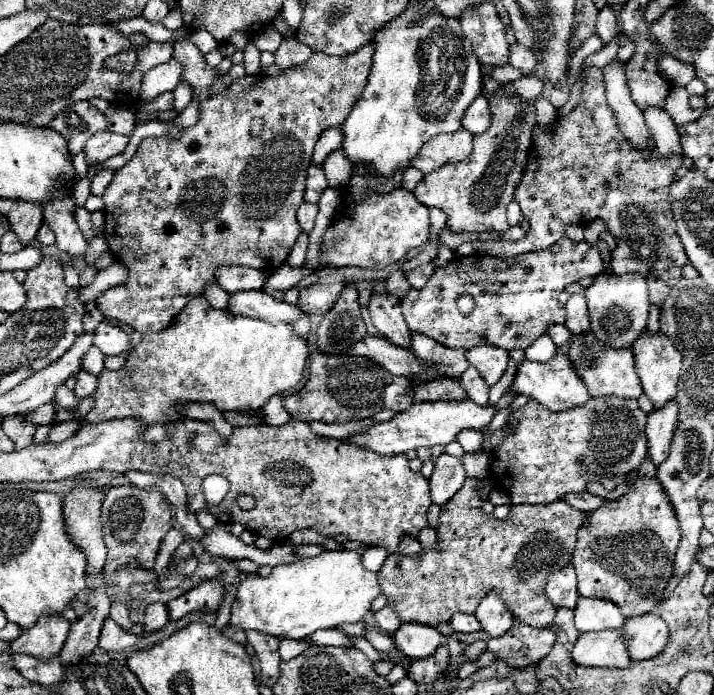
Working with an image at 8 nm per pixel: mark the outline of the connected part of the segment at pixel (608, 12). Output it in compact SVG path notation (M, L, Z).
M606 4L600 12L598 12L598 20L596 20L596 34L602 38L604 44L608 44L612 40L612 34L618 32L618 24L616 24L616 14L614 10Z

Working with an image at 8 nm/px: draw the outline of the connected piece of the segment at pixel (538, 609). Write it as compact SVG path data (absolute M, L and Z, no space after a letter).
M466 478L464 486L442 506L440 524L436 526L438 542L432 548L422 548L418 556L404 556L394 552L382 564L378 578L382 592L388 596L388 602L396 608L396 614L402 622L420 622L428 626L436 626L438 622L448 622L456 612L472 614L486 592L496 590L506 606L512 610L516 618L522 622L544 628L550 626L556 614L556 606L546 598L544 578L548 570L556 570L556 566L566 566L572 562L572 552L576 544L576 530L582 524L582 512L572 510L564 500L554 500L544 506L520 504L512 506L508 518L496 520L492 514L484 514L480 508L484 504L482 496L482 480Z

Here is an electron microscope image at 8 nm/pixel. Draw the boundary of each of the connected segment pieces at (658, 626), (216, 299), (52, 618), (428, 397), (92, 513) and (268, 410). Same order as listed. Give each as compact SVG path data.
M656 614L628 618L622 630L628 634L628 654L632 660L656 658L668 646L668 626Z
M208 284L202 292L202 296L216 308L226 308L226 300L228 300L228 292L222 290L218 284Z
M44 614L40 616L40 622L36 622L36 626L24 630L18 640L10 642L10 646L12 652L50 658L52 654L58 654L62 650L68 638L68 630L70 622L62 614Z
M436 378L424 384L418 384L416 388L416 402L436 402L440 398L466 398L464 386L454 378Z
M76 486L64 498L64 518L68 536L76 546L80 546L88 558L86 572L91 577L99 576L104 570L106 544L100 524L100 504L104 492L98 486Z
M274 394L270 400L268 400L268 404L264 406L264 420L266 420L266 424L284 424L284 422L288 422L290 420L290 414L288 414L288 410L284 408L284 396L280 396L280 394Z

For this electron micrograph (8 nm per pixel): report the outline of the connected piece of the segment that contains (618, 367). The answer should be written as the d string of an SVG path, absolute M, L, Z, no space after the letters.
M584 332L584 334L572 334L568 358L570 358L576 374L588 386L588 394L592 394L592 396L614 394L620 398L638 398L642 394L642 384L634 370L630 348L612 348L612 346L600 342L594 336L594 332Z

